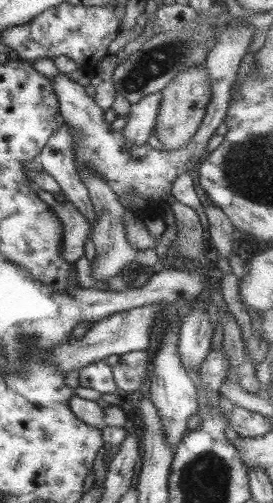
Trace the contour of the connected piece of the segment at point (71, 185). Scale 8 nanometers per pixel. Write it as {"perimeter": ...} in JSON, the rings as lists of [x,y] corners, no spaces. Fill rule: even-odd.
{"perimeter":[[[61,125],[39,151],[39,165],[43,167],[60,187],[60,195],[72,203],[79,215],[95,226],[95,211],[91,205],[88,191],[81,183],[73,163],[72,141],[68,128]]]}

